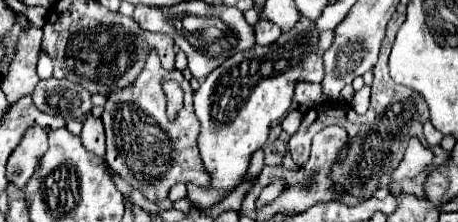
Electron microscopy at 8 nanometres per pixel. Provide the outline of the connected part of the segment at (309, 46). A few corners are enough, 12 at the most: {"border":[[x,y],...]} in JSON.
{"border":[[301,17],[229,57],[195,91],[197,147],[223,197],[319,83],[319,31]]}

